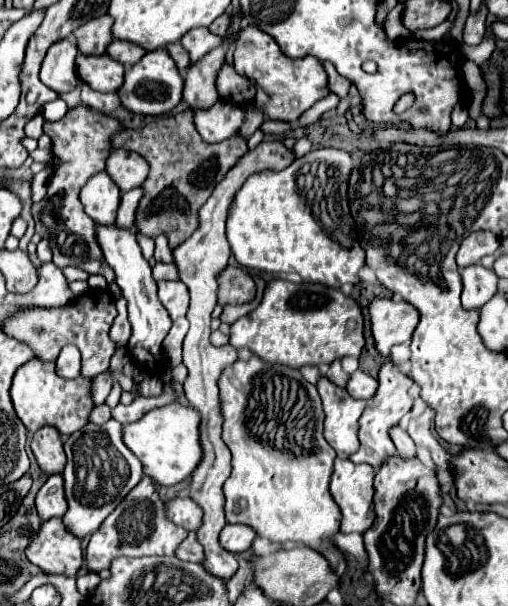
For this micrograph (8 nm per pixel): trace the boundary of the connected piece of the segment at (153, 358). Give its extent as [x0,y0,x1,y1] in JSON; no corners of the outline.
[96,223,172,375]

